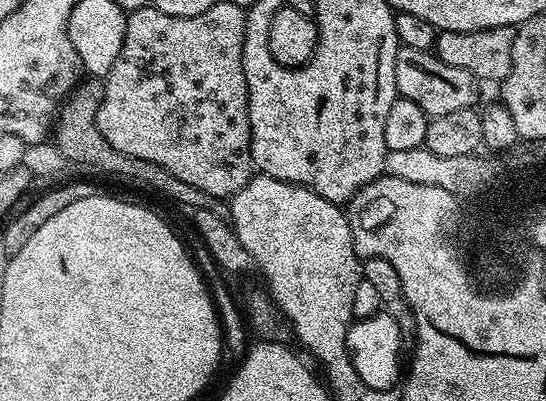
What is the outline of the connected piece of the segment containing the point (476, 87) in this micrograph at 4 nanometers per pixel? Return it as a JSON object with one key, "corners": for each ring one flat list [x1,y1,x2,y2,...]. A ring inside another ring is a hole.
{"corners":[[401,46,396,52,394,80,397,95,406,100,414,100,414,104,418,104,418,108,422,108,429,119,447,116,450,112,473,109,482,89,481,83,470,76,470,72,463,68,454,68,450,64,442,64,442,60,433,51,405,46]]}

